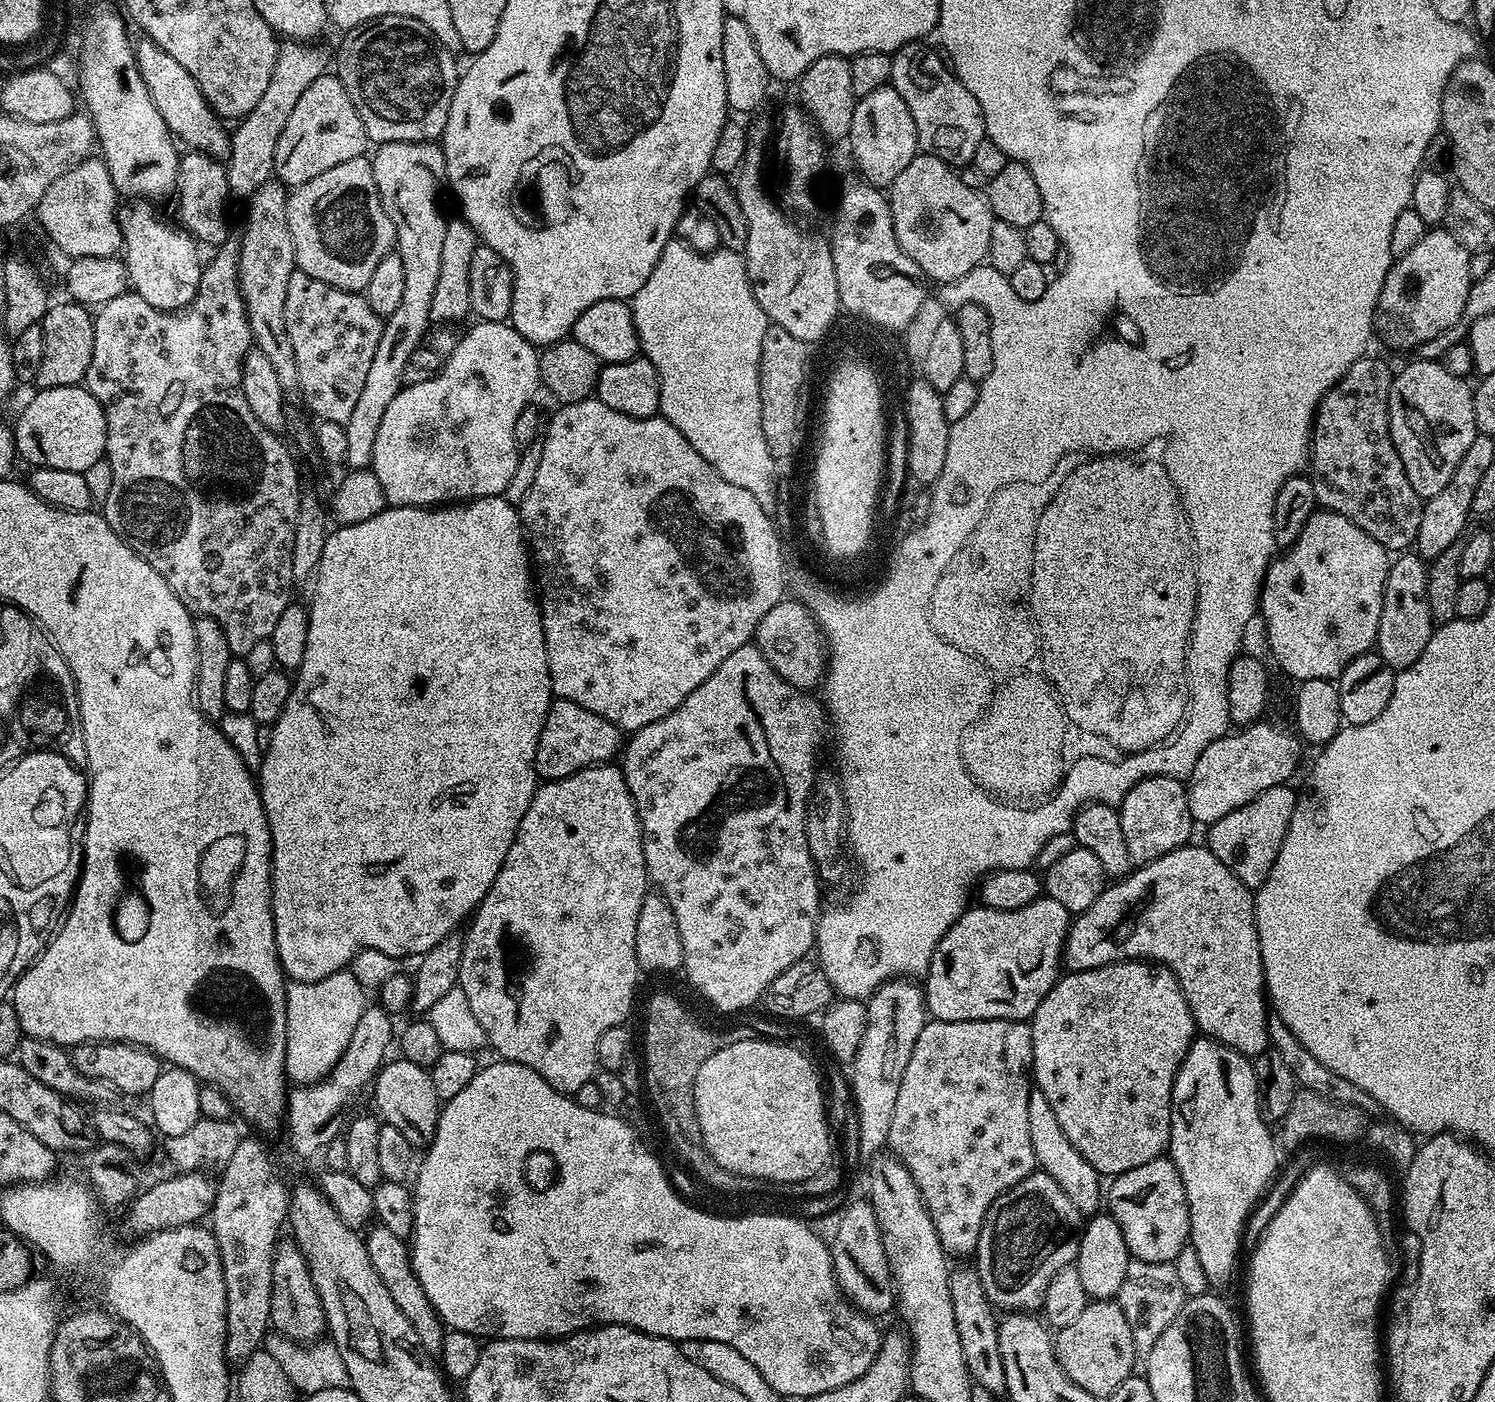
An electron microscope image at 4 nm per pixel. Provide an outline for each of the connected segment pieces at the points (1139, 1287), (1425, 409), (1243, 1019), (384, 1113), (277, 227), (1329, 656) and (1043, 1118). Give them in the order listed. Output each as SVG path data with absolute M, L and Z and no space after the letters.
M1131 1259L1124 1282L1116 1295L1116 1301L1130 1325L1139 1359L1148 1358L1150 1350L1161 1337L1162 1331L1166 1330L1170 1322L1180 1313L1185 1299L1178 1272L1172 1263L1142 1262Z
M1413 359L1411 363L1393 375L1388 395L1388 429L1410 486L1427 498L1438 494L1454 478L1462 454L1466 454L1478 433L1469 381L1450 374L1443 363L1434 360Z
M1185 846L1178 850L1170 850L1170 854L1162 854L1149 864L1141 864L1127 876L1109 883L1098 898L1094 898L1094 906L1090 906L1085 912L1079 913L1069 923L1068 936L1064 939L1064 954L1062 964L1068 972L1081 972L1082 970L1094 970L1118 960L1147 960L1153 964L1163 964L1174 974L1174 978L1180 984L1182 994L1192 1011L1192 1017L1197 1029L1207 1039L1216 1040L1219 1044L1230 1046L1238 1050L1243 1056L1255 1058L1269 1051L1268 1043L1268 1018L1270 1015L1270 1004L1266 999L1266 989L1264 987L1264 967L1262 966L1262 950L1260 949L1260 939L1256 929L1256 902L1253 889L1247 888L1245 884L1233 872L1230 871L1207 846L1192 848Z
M403 1058L395 1059L389 1059L381 1067L370 1088L370 1093L380 1107L379 1119L394 1126L394 1130L399 1130L410 1141L413 1150L427 1149L436 1133L442 1101L438 1094L434 1094L434 1082L429 1069Z
M275 178L258 186L258 190L247 197L248 209L244 212L244 229L238 235L240 257L236 265L253 345L262 350L274 366L284 393L292 394L299 389L300 379L298 362L294 362L294 345L290 342L290 334L286 334L286 290L290 287L290 274L297 271L294 242L286 226L287 201L285 185Z
M1317 510L1313 512L1312 517L1302 526L1302 534L1288 547L1287 550L1281 551L1268 566L1268 573L1264 576L1264 587L1260 589L1260 607L1259 615L1264 616L1264 628L1268 631L1268 648L1272 651L1272 656L1276 659L1276 664L1288 676L1293 676L1296 682L1301 680L1313 680L1322 678L1323 680L1335 681L1358 658L1363 652L1373 651L1376 635L1378 634L1378 622L1382 618L1382 602L1384 601L1384 587L1388 577L1390 567L1390 553L1387 548L1383 548L1366 530L1354 526L1350 518L1342 518L1342 514L1330 512L1327 510Z
M1038 1090L1029 1091L1027 1114L1030 1117L1030 1146L1034 1146L1036 1168L1050 1174L1050 1178L1054 1178L1054 1182L1066 1190L1066 1198L1078 1206L1081 1217L1088 1218L1099 1213L1102 1208L1102 1177L1094 1170L1094 1166L1090 1166L1090 1162L1086 1162L1086 1158L1082 1158L1082 1154L1078 1154L1078 1150L1074 1150L1070 1138L1066 1138L1066 1133L1062 1131L1046 1094Z

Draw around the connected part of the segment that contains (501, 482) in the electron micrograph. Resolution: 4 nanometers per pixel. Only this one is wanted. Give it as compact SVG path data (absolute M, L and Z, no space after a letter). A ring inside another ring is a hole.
M480 320L457 342L448 356L448 361L439 365L439 372L428 381L408 384L401 387L398 394L386 406L386 414L382 414L382 422L378 425L378 434L374 437L374 454L370 470L378 478L382 486L385 501L393 508L427 508L429 506L448 506L453 502L481 500L487 496L503 496L506 486L510 486L510 478L514 474L514 466L518 466L521 449L514 438L514 422L518 422L518 414L533 403L536 391L541 391L540 352L537 345L531 344L511 323L502 320Z

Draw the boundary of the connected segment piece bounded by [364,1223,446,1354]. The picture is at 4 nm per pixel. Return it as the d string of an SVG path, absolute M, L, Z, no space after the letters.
M377 1223L372 1227L367 1229L364 1245L366 1254L370 1254L370 1262L373 1264L374 1270L378 1270L378 1278L382 1278L386 1290L390 1293L390 1298L394 1298L394 1302L398 1305L398 1310L402 1310L402 1314L406 1314L406 1318L410 1318L410 1326L414 1326L424 1349L433 1354L439 1353L446 1328L441 1324L440 1315L434 1310L434 1306L430 1306L422 1286L414 1274L409 1245L400 1240L398 1234L390 1234L390 1230L386 1230L386 1226Z

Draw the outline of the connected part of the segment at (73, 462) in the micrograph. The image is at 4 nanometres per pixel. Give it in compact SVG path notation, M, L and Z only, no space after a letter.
M58 386L42 388L37 396L20 412L14 423L16 433L16 450L21 461L29 460L29 465L37 468L53 468L54 470L74 470L85 472L94 466L94 462L105 459L106 453L106 418L99 402L88 393L83 386Z

